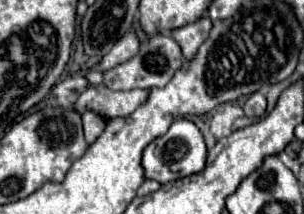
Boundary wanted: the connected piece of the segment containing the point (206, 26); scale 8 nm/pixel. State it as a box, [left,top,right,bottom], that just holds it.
[172,17,212,61]

